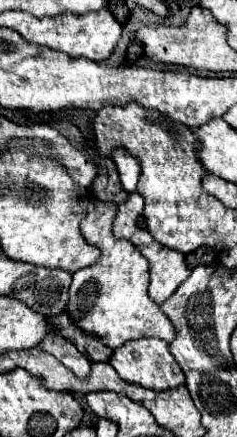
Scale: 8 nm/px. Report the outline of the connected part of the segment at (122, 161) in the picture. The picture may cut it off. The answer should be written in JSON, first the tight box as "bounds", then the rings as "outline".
{"bounds":[114,151,140,193],"outline":[[[116,151],[114,161],[116,161],[118,173],[120,173],[120,181],[122,181],[124,191],[128,191],[128,193],[136,191],[136,183],[138,183],[138,175],[140,175],[140,165],[134,159],[130,159],[130,155],[126,155],[124,151]]]}

